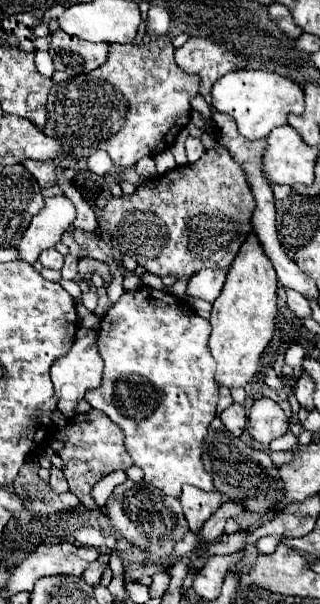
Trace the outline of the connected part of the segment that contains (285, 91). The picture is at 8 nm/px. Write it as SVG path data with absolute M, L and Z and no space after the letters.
M234 70L218 78L212 86L212 108L236 120L238 130L248 140L266 138L274 128L286 124L290 112L304 110L304 94L296 82L264 70Z

